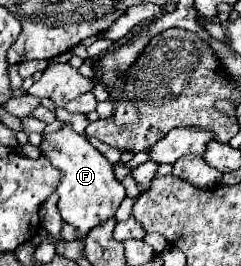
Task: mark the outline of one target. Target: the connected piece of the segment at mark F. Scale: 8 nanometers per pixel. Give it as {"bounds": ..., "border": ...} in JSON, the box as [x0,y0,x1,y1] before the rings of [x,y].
{"bounds":[40,123,126,239],"border":[[[64,123],[58,131],[42,135],[40,151],[64,175],[56,189],[60,195],[58,209],[62,219],[76,227],[78,239],[84,239],[92,227],[104,223],[108,217],[114,217],[120,201],[126,197],[126,191],[122,183],[116,181],[112,163],[88,141],[86,135],[76,133],[70,123]]]}

